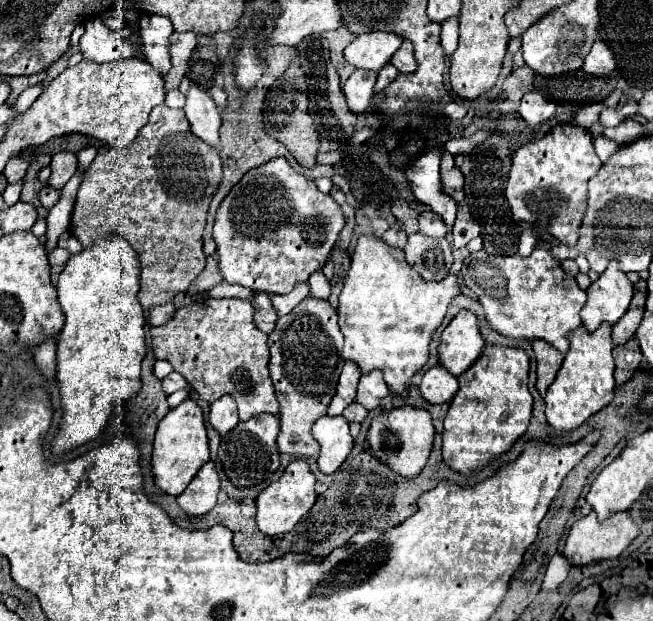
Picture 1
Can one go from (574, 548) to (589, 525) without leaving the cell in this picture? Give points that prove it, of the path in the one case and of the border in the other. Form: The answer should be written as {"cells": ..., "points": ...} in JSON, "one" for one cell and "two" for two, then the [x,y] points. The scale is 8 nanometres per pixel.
{"cells":"one","points":[[576,538]]}

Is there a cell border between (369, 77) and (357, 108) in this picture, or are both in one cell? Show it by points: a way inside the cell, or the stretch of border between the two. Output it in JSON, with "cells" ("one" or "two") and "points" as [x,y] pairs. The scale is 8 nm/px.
{"cells":"one","points":[[365,92]]}

